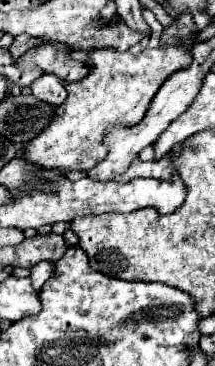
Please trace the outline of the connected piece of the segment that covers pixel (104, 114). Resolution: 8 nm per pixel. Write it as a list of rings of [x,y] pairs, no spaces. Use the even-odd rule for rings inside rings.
[[[191,34],[185,44],[175,46],[157,46],[157,48],[147,48],[141,54],[135,56],[131,52],[119,52],[115,48],[93,48],[91,50],[91,58],[87,62],[89,66],[89,74],[79,80],[79,82],[60,82],[67,88],[69,96],[67,100],[57,108],[55,112],[55,120],[51,122],[51,126],[47,130],[43,130],[43,134],[39,134],[37,138],[33,138],[27,146],[25,146],[25,158],[33,160],[35,164],[41,164],[43,168],[55,168],[61,174],[65,174],[67,170],[79,170],[87,172],[93,168],[98,162],[101,162],[107,156],[107,146],[103,144],[103,138],[107,134],[109,128],[113,126],[135,126],[137,122],[141,122],[143,114],[147,112],[147,106],[151,104],[151,98],[157,94],[157,90],[163,86],[163,82],[179,72],[185,70],[191,64],[191,46],[193,46],[193,36]]]

